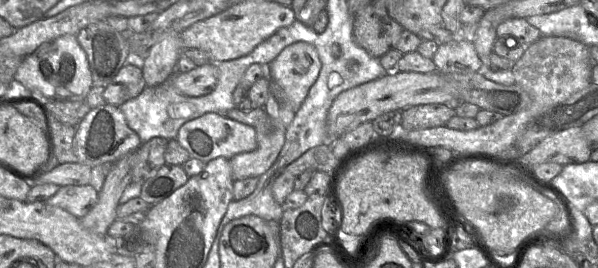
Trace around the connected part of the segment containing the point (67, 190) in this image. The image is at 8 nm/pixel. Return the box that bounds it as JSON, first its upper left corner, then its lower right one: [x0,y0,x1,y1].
[46,184,98,218]

